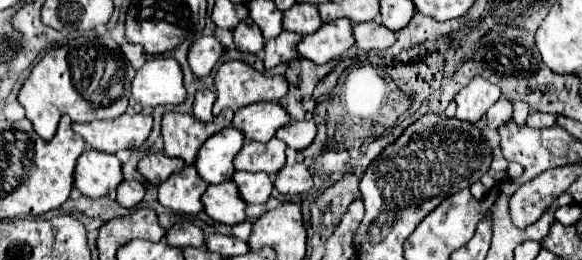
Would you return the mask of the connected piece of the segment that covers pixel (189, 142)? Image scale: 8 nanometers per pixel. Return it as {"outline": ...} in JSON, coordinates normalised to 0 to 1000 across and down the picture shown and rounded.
{"outline":[[[385,419],[368,465],[347,473],[333,442],[285,427],[278,450],[278,527],[282,527],[282,588],[292,604],[316,612],[320,635],[333,627],[333,604],[344,558],[364,519],[399,481],[399,419]]]}

